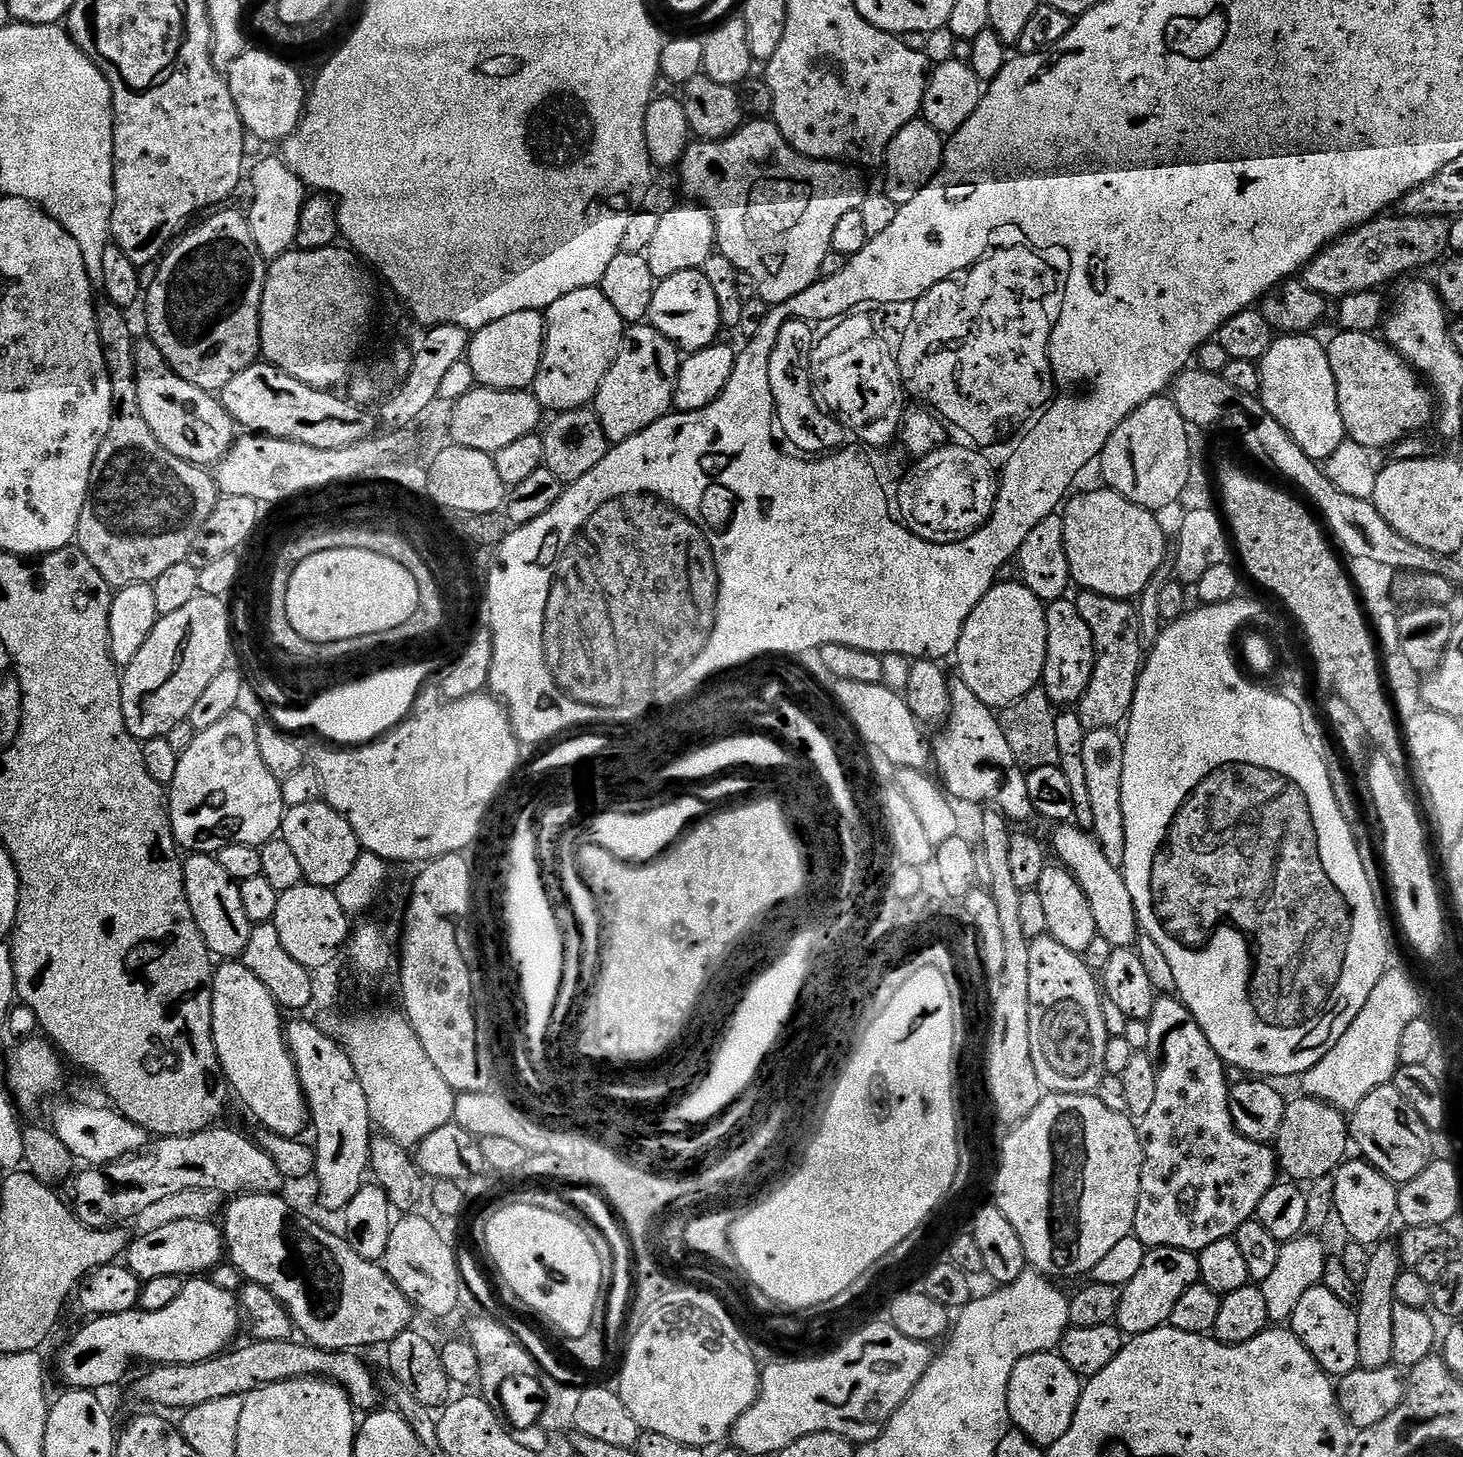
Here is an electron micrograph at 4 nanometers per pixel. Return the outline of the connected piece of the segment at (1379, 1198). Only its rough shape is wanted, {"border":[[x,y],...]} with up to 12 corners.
{"border":[[1363,1158],[1334,1173],[1335,1219],[1375,1246],[1398,1220],[1397,1185]]}

